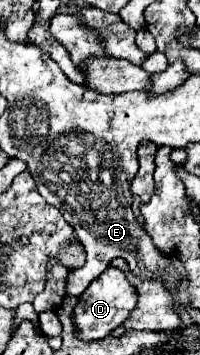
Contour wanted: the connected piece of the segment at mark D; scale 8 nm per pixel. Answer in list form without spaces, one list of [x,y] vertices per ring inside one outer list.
[[[105,269],[97,279],[91,281],[91,285],[83,291],[79,297],[79,303],[75,307],[75,323],[79,323],[79,335],[83,339],[102,339],[110,335],[113,329],[117,329],[127,318],[127,313],[133,311],[137,305],[135,289],[127,281],[125,273],[119,269]]]

